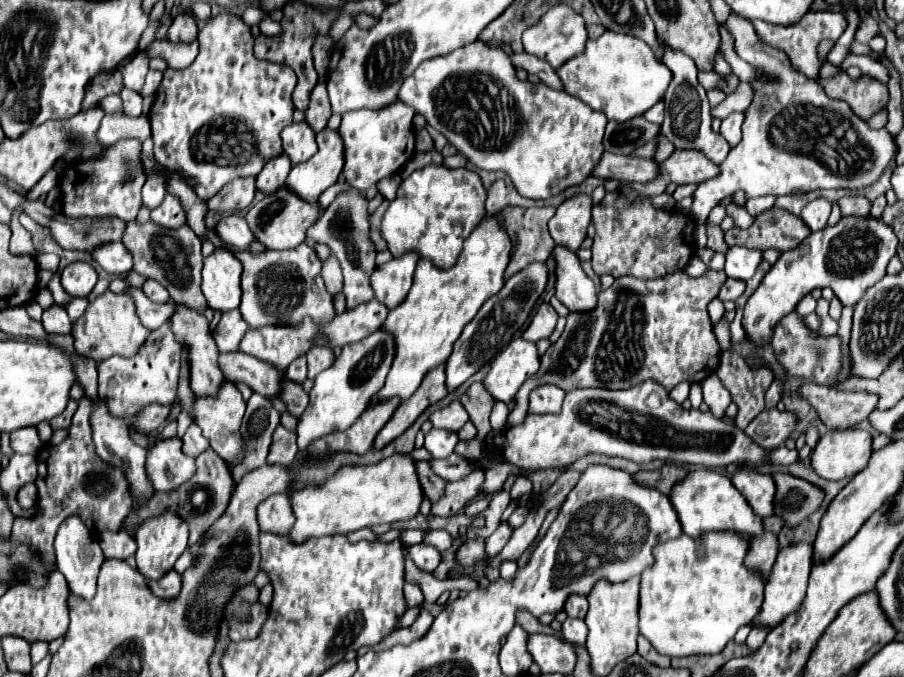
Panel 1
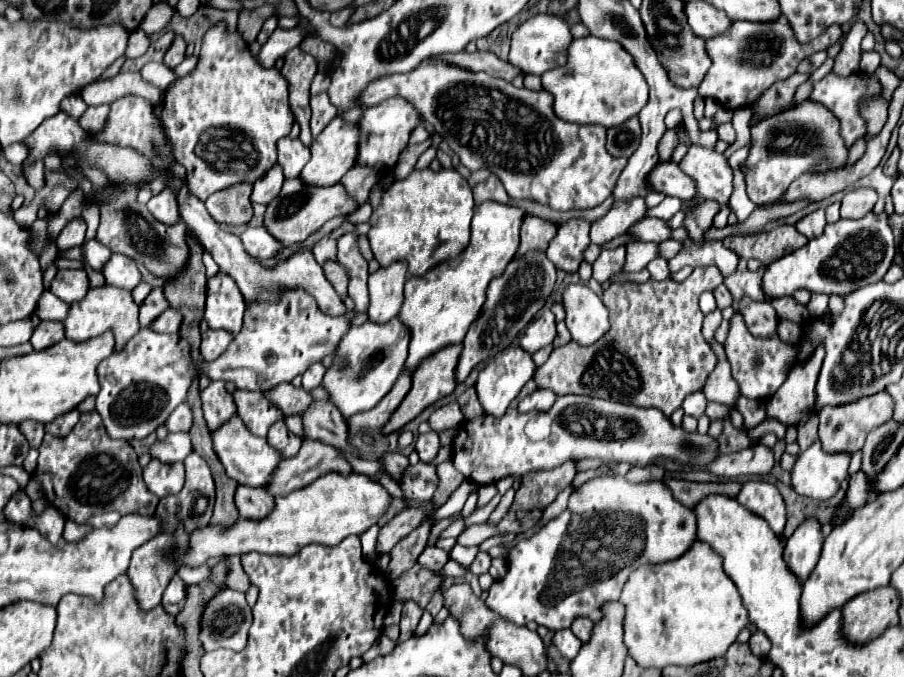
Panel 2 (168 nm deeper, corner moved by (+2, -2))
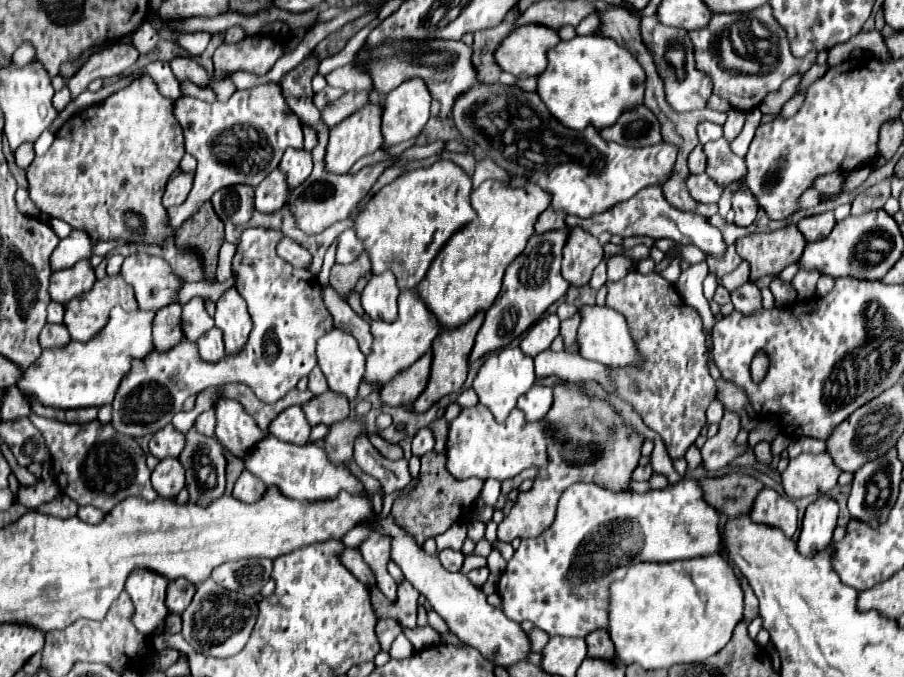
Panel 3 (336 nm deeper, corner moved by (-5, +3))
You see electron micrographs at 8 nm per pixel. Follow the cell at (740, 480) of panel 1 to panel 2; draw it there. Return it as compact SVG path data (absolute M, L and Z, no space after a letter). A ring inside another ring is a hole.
M747 481L737 497L737 501L751 513L763 517L777 535L783 535L787 511L785 501L773 483L765 481Z

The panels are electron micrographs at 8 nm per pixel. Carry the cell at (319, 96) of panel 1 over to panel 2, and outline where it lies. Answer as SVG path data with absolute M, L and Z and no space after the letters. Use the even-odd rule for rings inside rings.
M321 93L311 97L311 113L311 133L313 137L317 137L325 129L325 125L339 113L339 109L331 105L327 93Z

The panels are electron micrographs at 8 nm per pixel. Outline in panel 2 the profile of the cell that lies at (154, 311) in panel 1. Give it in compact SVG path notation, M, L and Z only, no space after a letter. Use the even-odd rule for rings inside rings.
M167 309L167 313L163 313L163 317L159 317L159 321L155 321L155 325L151 325L151 329L155 329L157 333L177 333L181 327L183 315L177 309Z

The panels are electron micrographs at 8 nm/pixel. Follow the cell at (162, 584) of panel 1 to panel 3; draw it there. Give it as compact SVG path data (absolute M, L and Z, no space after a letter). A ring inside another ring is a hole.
M170 580L168 592L166 592L168 610L182 614L188 608L194 592L196 592L196 586L190 584L190 580Z

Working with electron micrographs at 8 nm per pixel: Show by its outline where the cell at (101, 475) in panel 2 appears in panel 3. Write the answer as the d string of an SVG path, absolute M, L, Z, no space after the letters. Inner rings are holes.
M30 414L30 420L42 432L50 448L52 472L60 492L70 496L78 506L92 504L110 512L110 508L128 496L140 496L144 500L158 498L158 492L150 484L150 470L140 444L130 436L114 432L112 424L102 424L100 420L92 420L90 424L66 424L36 414Z

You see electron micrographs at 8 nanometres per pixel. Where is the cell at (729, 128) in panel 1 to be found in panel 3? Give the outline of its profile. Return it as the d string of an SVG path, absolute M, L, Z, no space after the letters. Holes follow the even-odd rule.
M728 110L728 120L726 120L726 124L724 124L724 138L728 140L728 142L732 142L738 134L740 134L740 130L742 130L742 126L744 126L744 120L746 120L746 112L742 112L742 110Z

